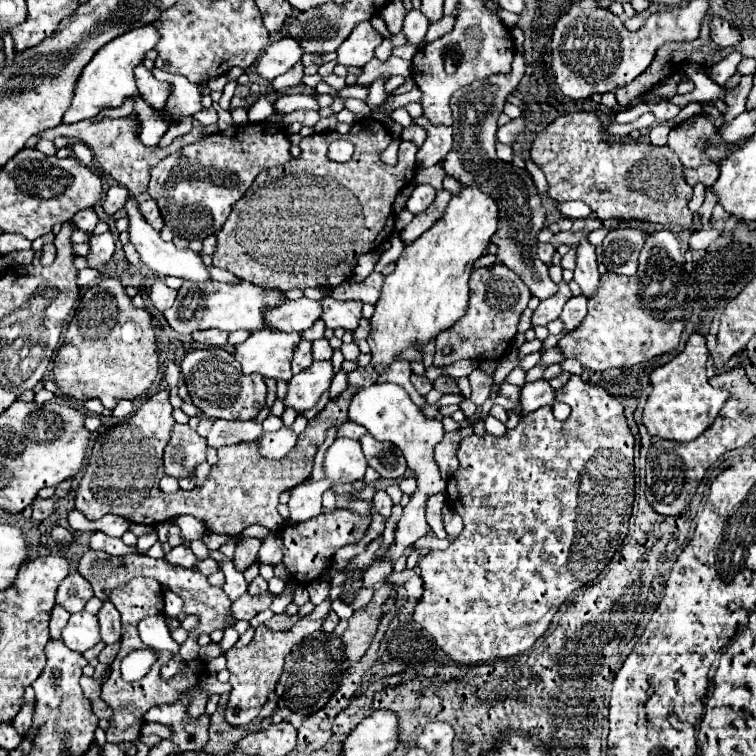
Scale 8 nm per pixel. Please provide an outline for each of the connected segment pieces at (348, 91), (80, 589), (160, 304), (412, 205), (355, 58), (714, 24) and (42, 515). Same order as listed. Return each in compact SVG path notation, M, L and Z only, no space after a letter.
M346 86L344 90L338 92L338 96L342 96L342 98L344 98L344 96L354 96L354 98L358 98L358 100L364 100L364 102L366 102L366 100L368 100L368 92L370 92L370 90L368 90L366 86Z
M74 572L62 580L58 594L56 594L56 604L66 608L70 614L76 614L76 612L84 610L86 602L92 596L94 596L94 592L92 592L92 586L88 584L88 580L84 580L78 572Z
M156 282L152 286L152 290L150 290L150 300L154 302L154 308L160 310L160 312L164 312L166 308L170 308L174 304L176 296L178 296L178 292L172 290L172 288L168 288L164 282Z
M426 184L424 186L416 186L412 196L406 202L406 210L410 210L412 214L420 214L432 204L434 196L436 196L436 190L432 186L426 186Z
M370 22L358 24L352 30L352 36L348 36L348 40L344 40L344 44L340 44L336 50L336 60L344 66L364 66L374 56L374 48L380 42L382 36L370 26Z
M712 18L712 22L710 22L710 36L722 48L738 44L738 40L740 40L740 32L736 32L726 20L720 20L720 18Z
M48 498L48 500L34 502L34 504L32 504L32 508L34 508L34 514L32 514L32 518L34 518L34 520L46 520L46 518L54 512L54 500L52 500L52 498Z

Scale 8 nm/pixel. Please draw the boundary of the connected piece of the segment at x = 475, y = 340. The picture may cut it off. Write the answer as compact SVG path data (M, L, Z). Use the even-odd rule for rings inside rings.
M494 264L488 268L476 268L470 274L470 308L466 316L462 316L454 326L436 336L434 364L442 368L462 358L472 360L504 358L504 352L510 348L514 340L520 314L528 306L528 300L530 300L528 288L524 288L520 276L516 276L516 272L512 272L508 266ZM446 346L452 348L450 354L442 352Z

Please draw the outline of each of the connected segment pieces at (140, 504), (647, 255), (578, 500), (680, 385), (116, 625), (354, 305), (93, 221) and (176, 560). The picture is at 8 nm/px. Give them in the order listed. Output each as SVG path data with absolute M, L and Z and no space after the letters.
M160 390L144 402L144 406L128 418L124 424L116 424L104 430L90 452L84 480L76 490L76 510L80 510L88 520L100 520L106 514L118 514L128 522L138 524L158 524L172 520L182 514L190 514L208 524L208 530L236 536L250 524L262 524L270 530L278 530L284 520L278 514L278 498L284 490L290 490L310 478L314 454L324 442L324 432L330 426L340 426L348 420L348 400L354 390L346 390L338 400L330 400L316 418L308 420L306 430L298 436L296 446L280 460L268 460L260 454L256 442L240 442L234 446L224 446L218 450L218 466L212 468L210 478L204 486L194 488L194 492L164 494L158 482L164 477L163 453L172 427L172 404L168 400L168 390Z
M662 230L646 238L634 276L602 274L596 296L588 300L586 318L574 332L562 336L558 346L564 358L574 358L592 372L634 366L678 346L684 324L692 316L692 304L694 294L690 276L684 270L682 246L670 230Z
M576 374L570 376L570 380L566 382L564 388L556 390L556 400L562 400L572 408L570 416L564 422L556 422L552 416L552 406L544 406L544 408L530 412L528 416L522 416L518 426L508 430L506 436L502 436L502 438L494 438L488 434L484 438L478 438L472 434L472 436L464 438L458 446L456 454L460 460L460 468L456 470L456 474L450 476L446 496L448 496L448 506L462 516L464 530L460 532L460 536L456 540L450 542L450 546L446 550L430 550L426 556L422 556L418 560L420 576L424 580L424 594L414 608L414 620L432 634L436 644L454 662L476 664L482 660L516 656L516 654L522 654L524 650L528 650L548 630L548 624L550 624L552 616L558 612L560 604L574 590L592 582L592 576L598 576L600 564L604 564L604 560L608 560L608 556L612 556L612 552L616 552L616 546L622 540L626 540L628 534L634 530L634 526L628 524L628 512L632 512L632 508L634 508L634 464L632 464L634 436L626 424L620 402L614 396L610 396L602 386L588 384Z
M692 334L686 342L686 348L674 360L656 368L650 374L652 394L644 406L644 426L650 436L660 436L664 440L676 442L690 442L714 422L720 408L728 402L730 394L726 390L716 390L708 384L708 356L706 338L700 334Z
M108 600L104 602L104 606L98 612L98 620L100 620L100 632L102 632L102 642L112 646L120 640L120 612L116 610L116 606Z
M330 296L322 298L322 320L326 322L326 328L344 328L344 330L356 330L358 322L362 318L362 302L342 302L334 300Z
M92 208L80 210L72 220L80 230L94 230L94 226L98 224L98 216L96 216L96 212Z
M176 546L176 548L172 548L164 556L164 560L170 562L170 564L176 564L176 566L184 566L184 568L194 568L200 562L200 558L196 558L194 552L188 546Z

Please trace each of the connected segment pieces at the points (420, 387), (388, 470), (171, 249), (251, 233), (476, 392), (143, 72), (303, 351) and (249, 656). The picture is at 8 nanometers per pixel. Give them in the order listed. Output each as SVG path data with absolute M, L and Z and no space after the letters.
M412 374L410 380L412 380L414 388L418 390L418 394L422 394L422 396L426 396L426 394L430 392L430 388L432 388L432 382L430 382L426 376L416 376L416 374Z
M364 434L360 438L364 456L368 460L368 466L372 466L380 476L384 478L404 478L406 474L406 460L400 448L396 448L392 442L380 442L374 440L370 434Z
M128 196L126 204L124 204L124 210L126 210L126 216L130 220L130 226L128 226L128 234L130 234L130 242L134 244L134 248L138 250L142 262L152 268L154 272L162 274L162 276L180 276L184 280L190 280L190 282L206 282L210 280L208 276L208 270L200 258L200 254L192 252L190 248L176 248L172 242L164 242L160 238L160 232L156 232L146 220L144 220L144 214L140 212L138 208L138 202L134 196Z
M374 118L356 120L346 134L346 140L354 144L354 154L348 162L332 162L326 152L332 140L344 138L338 132L312 134L302 138L298 144L302 154L292 158L284 168L270 168L260 172L250 190L234 204L226 224L216 234L218 248L212 254L212 264L224 268L238 278L252 280L256 284L266 284L280 290L306 290L306 288L334 288L352 276L358 258L366 252L378 250L394 232L392 204L412 180L416 172L416 152L412 142L402 140L398 150L398 164L388 166L380 160L380 152L392 142L386 126Z
M474 370L470 376L468 376L468 382L470 382L470 388L472 388L472 396L470 400L476 404L476 406L482 406L488 396L490 396L490 388L492 388L492 376L484 374L482 370Z
M140 64L140 68L136 68L136 84L138 90L142 94L142 98L156 110L164 110L166 100L172 92L172 86L168 82L160 82L154 78L154 74L150 70L144 68L144 64Z
M302 340L294 352L294 360L292 360L292 372L298 374L304 368L308 368L312 364L312 342Z
M324 600L320 606L316 606L310 614L306 614L304 618L300 618L288 632L272 632L266 626L258 626L254 640L244 646L244 648L236 648L232 646L230 650L224 652L226 658L226 670L230 672L230 696L228 696L228 704L224 708L224 716L226 722L232 726L244 726L250 724L252 720L258 718L262 706L268 702L268 696L274 692L276 682L280 680L282 672L284 672L284 658L288 654L292 654L292 650L308 636L312 636L316 630L320 630L324 616L330 612L330 600Z

